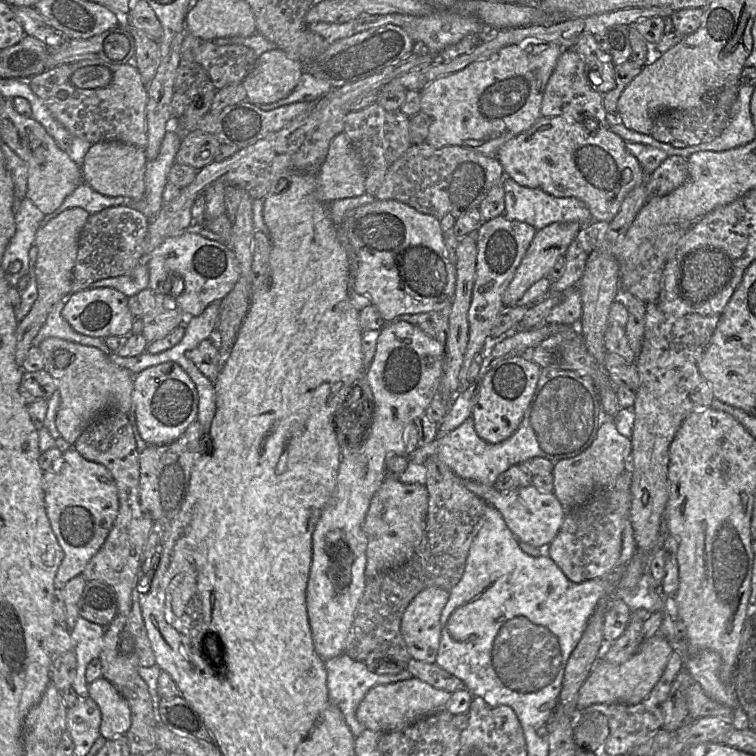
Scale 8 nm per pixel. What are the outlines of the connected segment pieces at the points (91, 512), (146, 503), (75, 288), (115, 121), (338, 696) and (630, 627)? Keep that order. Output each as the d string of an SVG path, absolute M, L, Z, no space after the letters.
M72 446L62 452L63 467L59 472L43 474L43 490L46 514L51 528L64 552L64 558L54 577L55 588L82 573L88 561L102 547L119 511L118 491L111 472L102 464L83 458Z
M195 420L176 440L162 445L148 445L139 453L140 501L153 521L171 521L179 513L186 499L194 464L202 453L209 452L208 447L208 433Z
M125 204L89 215L78 238L71 293L89 289L95 281L122 276L142 262L142 242L149 223L141 212Z
M84 59L47 69L30 78L29 85L55 120L73 136L91 145L119 141L146 148L147 86L135 66Z
M344 652L339 656L325 660L325 668L329 699L341 711L355 738L366 730L366 727L356 718L356 710L366 693L376 685L391 684L413 677L407 669L403 669L395 675L375 674L368 670L364 661L354 660Z
M645 610L632 611L623 633L613 642L606 642L607 648L602 660L608 663L625 661L640 646L640 632L648 614Z

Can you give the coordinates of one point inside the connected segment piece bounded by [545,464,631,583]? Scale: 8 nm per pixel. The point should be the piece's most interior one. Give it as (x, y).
(587, 545)

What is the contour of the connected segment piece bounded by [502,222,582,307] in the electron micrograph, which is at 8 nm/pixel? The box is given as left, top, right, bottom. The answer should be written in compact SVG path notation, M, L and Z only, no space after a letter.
M555 222L536 231L527 252L515 271L512 281L503 294L502 301L504 307L517 305L517 302L523 297L524 293L535 282L548 276L557 258L565 255L568 246L571 244L581 227L582 226L578 222Z

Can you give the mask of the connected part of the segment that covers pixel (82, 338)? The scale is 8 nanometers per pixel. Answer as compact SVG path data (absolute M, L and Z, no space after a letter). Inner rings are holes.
M65 301L56 303L49 312L45 323L32 340L32 346L39 346L46 338L57 337L85 346L98 348L107 356L113 352L105 345L104 339L86 336L76 332L61 316Z

